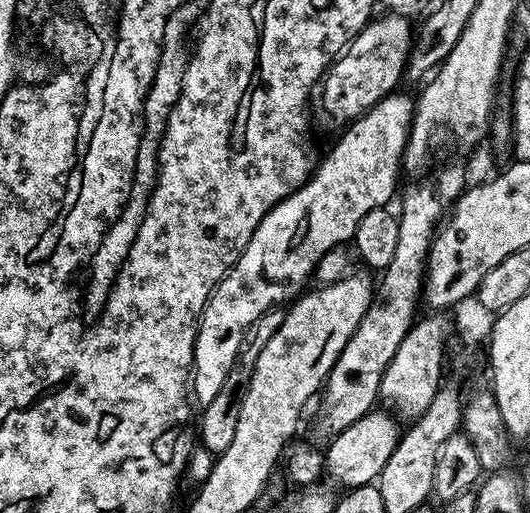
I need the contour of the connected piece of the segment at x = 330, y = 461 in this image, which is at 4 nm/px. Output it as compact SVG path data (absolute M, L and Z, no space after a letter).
M380 408L373 409L371 414L354 420L350 428L346 428L337 438L327 443L327 477L341 482L344 488L375 483L380 477L382 468L386 468L386 460L390 460L390 452L394 452L394 448L400 442L402 430L396 425L398 425L397 419Z

